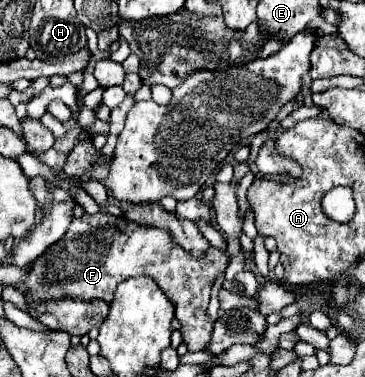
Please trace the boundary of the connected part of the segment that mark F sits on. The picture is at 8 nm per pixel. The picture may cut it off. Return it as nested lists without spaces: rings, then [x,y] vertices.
[[[105,211],[95,215],[85,213],[83,217],[73,219],[63,239],[53,243],[43,257],[37,257],[35,263],[29,265],[23,293],[31,305],[35,305],[35,301],[113,297],[115,287],[123,279],[151,275],[175,303],[175,317],[183,323],[183,343],[189,351],[205,351],[211,343],[211,329],[215,325],[215,321],[207,317],[209,291],[215,279],[227,269],[227,263],[225,251],[217,249],[209,249],[203,259],[193,259],[189,253],[183,253],[163,229],[143,227]]]

